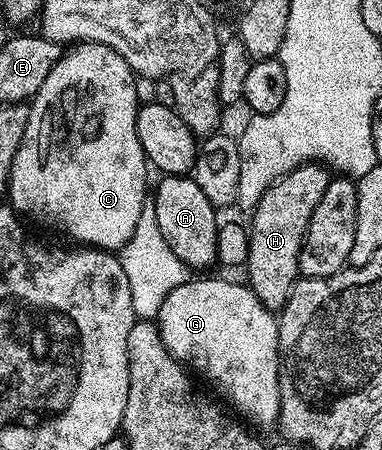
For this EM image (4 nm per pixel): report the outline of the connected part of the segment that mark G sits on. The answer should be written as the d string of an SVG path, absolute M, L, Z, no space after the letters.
M197 277L190 278L188 283L179 285L179 289L171 289L171 293L167 293L167 301L163 301L163 309L159 309L155 320L165 348L182 365L194 372L197 370L211 386L217 387L218 393L234 407L232 410L242 420L250 419L245 421L254 428L269 427L272 423L274 426L279 420L277 321L278 316L266 309L244 282L232 283L229 279Z

